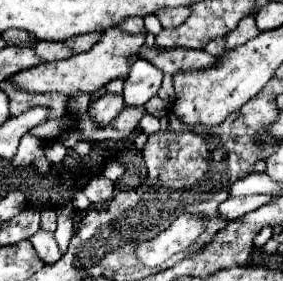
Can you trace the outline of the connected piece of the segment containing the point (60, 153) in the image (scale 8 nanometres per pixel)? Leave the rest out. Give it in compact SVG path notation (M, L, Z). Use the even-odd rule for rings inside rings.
M53 140L45 146L45 156L47 156L49 164L59 164L65 158L65 154L67 154L67 150L59 140Z

